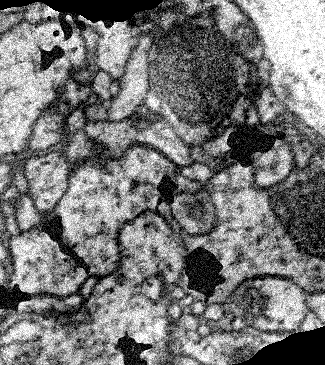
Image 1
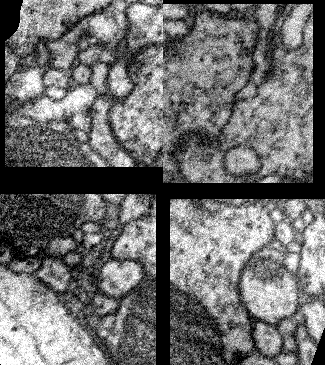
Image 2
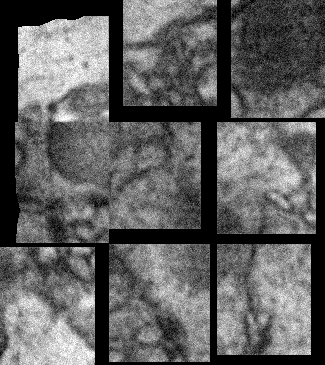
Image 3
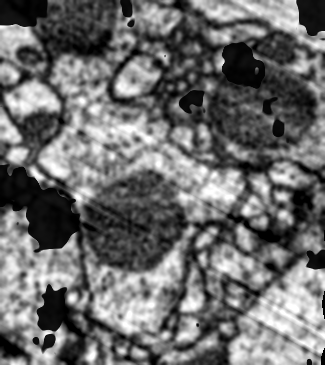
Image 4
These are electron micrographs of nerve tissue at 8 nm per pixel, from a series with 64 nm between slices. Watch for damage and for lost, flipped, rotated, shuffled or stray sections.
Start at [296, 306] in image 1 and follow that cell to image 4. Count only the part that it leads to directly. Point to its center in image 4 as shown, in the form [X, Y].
[33, 105]

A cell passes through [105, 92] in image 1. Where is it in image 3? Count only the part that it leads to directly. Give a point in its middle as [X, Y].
[85, 232]

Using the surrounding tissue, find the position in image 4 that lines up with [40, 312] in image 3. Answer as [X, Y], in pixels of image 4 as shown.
[294, 274]

